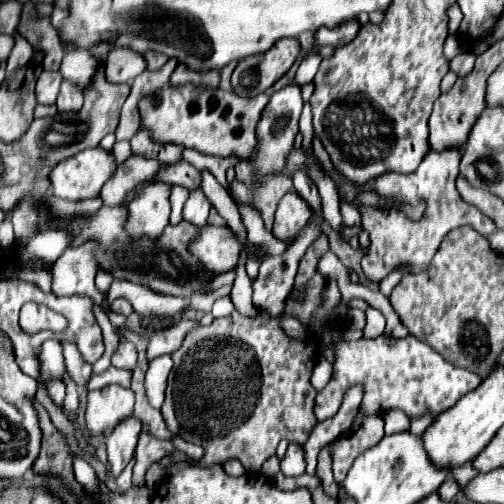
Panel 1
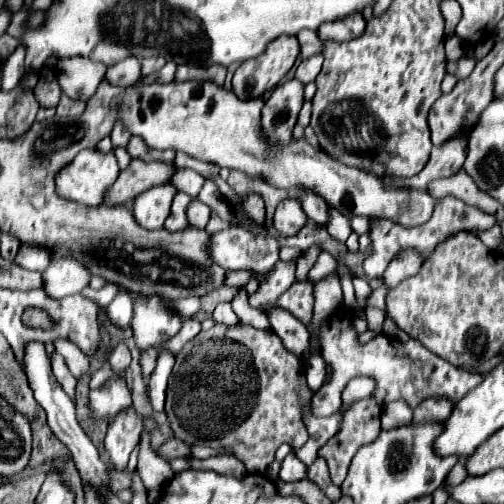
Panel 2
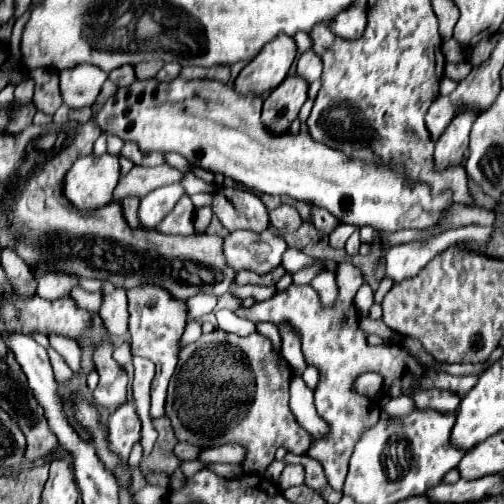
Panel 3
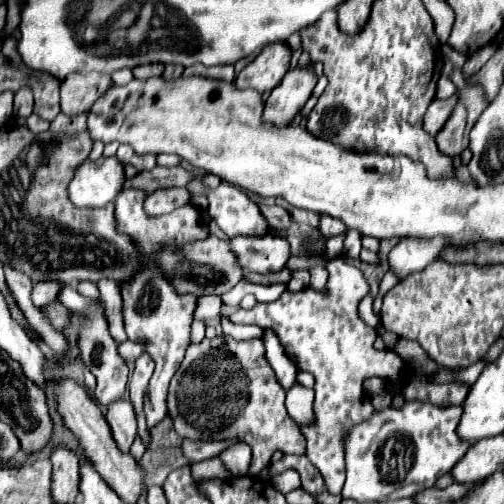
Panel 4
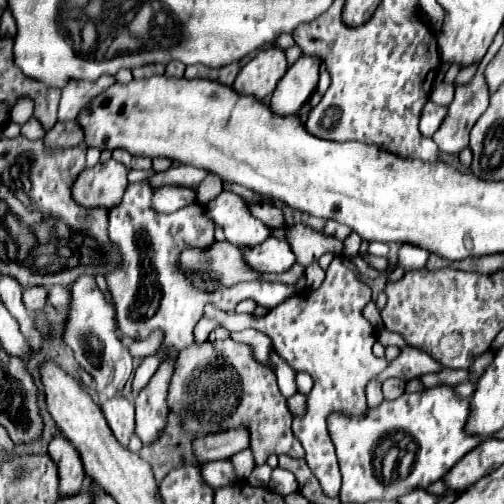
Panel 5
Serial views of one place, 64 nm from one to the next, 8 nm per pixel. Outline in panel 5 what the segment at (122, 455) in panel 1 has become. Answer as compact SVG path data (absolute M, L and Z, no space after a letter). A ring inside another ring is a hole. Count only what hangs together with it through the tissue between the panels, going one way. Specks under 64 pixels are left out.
M114 396L102 404L102 412L104 412L106 422L112 428L116 440L124 448L128 448L128 442L134 436L134 428L136 428L134 406L130 404L130 400L124 396Z

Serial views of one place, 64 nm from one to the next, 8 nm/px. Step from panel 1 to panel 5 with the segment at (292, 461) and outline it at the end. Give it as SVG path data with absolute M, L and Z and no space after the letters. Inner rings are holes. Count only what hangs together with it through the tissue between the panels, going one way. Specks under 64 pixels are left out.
M274 468L268 488L274 492L280 492L282 496L288 496L288 494L298 490L298 482L296 482L296 476L292 472L282 470L282 468Z

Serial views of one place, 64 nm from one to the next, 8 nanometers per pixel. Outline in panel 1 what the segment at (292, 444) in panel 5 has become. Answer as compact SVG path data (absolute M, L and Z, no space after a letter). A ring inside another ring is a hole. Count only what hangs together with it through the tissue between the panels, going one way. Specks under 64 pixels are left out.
M322 234L306 250L306 254L300 260L296 284L284 302L282 316L270 316L266 310L260 308L256 316L242 316L238 310L234 310L232 316L214 318L210 326L198 326L190 330L182 346L172 354L174 368L168 376L162 416L172 434L188 442L200 444L204 448L206 454L202 456L202 460L196 462L198 466L212 466L216 462L238 458L248 472L260 472L264 460L276 452L280 440L288 440L288 442L294 440L304 444L312 428L318 424L314 416L314 398L318 392L310 384L310 376L316 366L318 352L316 352L316 338L312 338L314 332L310 330L310 320L312 314L322 306L326 278L318 272L316 266L322 254L326 254L328 250L330 244L326 234ZM284 316L292 316L298 322L302 322L306 326L306 338L290 338L280 324Z

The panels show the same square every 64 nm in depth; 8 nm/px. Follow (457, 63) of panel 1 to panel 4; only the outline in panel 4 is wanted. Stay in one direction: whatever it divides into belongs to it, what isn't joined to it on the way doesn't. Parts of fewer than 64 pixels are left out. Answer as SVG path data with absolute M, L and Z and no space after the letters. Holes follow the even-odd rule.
M458 68L448 70L448 78L456 84L460 92L460 100L444 124L444 128L438 132L436 142L438 150L446 156L460 156L462 150L468 148L468 130L476 124L478 116L484 112L488 102L484 100L484 92L480 88L464 88L464 72Z

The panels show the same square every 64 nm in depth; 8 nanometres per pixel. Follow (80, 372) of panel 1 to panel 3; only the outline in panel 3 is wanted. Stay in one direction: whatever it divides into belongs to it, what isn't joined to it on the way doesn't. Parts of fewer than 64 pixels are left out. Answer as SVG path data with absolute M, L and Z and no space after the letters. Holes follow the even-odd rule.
M50 336L48 340L50 340L50 346L66 360L72 372L78 374L82 368L82 348L72 338L66 338L66 336Z

